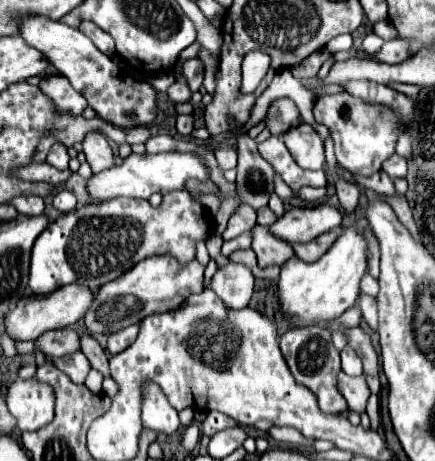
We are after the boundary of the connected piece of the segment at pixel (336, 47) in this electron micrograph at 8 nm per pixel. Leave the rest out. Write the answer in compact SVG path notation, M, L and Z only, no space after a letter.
M338 35L338 37L332 39L326 47L328 47L330 53L336 53L336 51L348 51L348 49L352 47L352 35Z

